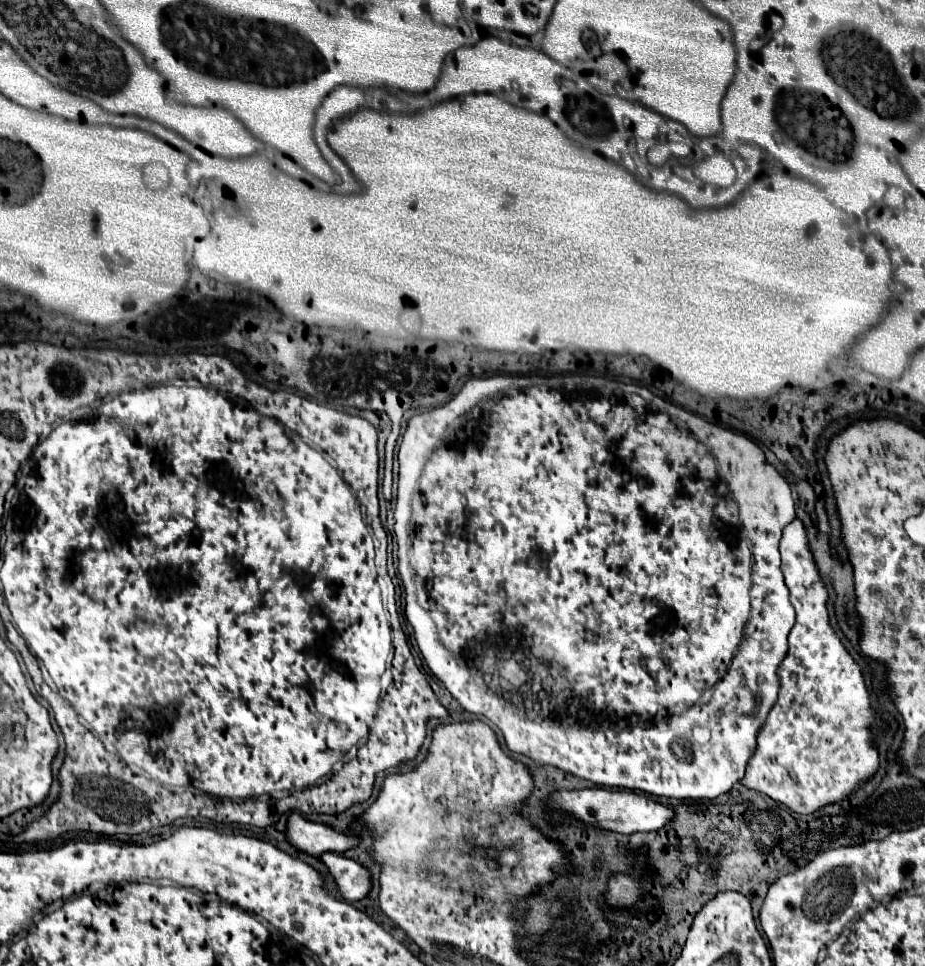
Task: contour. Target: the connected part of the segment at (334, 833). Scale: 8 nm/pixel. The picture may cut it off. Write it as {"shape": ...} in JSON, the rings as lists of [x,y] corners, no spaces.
{"shape":[[[293,813],[287,823],[287,839],[309,855],[323,855],[327,851],[345,853],[359,845],[361,837],[353,833],[341,833],[327,823],[315,823]]]}

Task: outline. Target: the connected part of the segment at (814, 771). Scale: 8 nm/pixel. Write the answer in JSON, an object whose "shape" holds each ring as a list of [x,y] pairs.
{"shape":[[[793,519],[783,529],[781,539],[781,559],[785,585],[791,593],[791,603],[797,613],[797,623],[789,633],[789,651],[779,665],[779,699],[769,711],[761,731],[757,733],[757,747],[747,761],[745,777],[739,781],[747,789],[759,791],[769,799],[787,805],[799,815],[811,815],[831,803],[843,801],[847,795],[855,793],[861,783],[869,781],[879,769],[877,739],[873,739],[875,729],[885,729],[885,721],[873,711],[869,703],[869,691],[863,679],[861,667],[843,647],[841,639],[835,635],[829,623],[827,599],[819,567],[813,559],[807,531],[801,519]]]}

